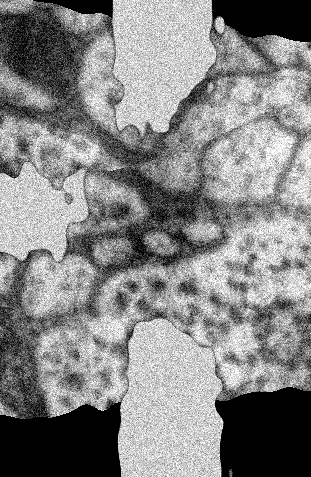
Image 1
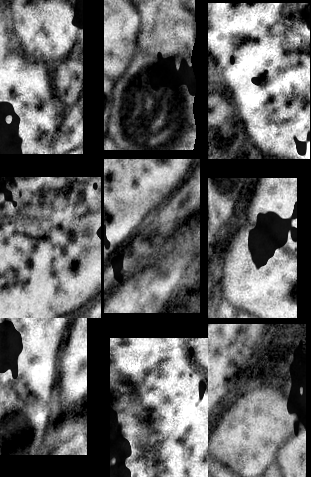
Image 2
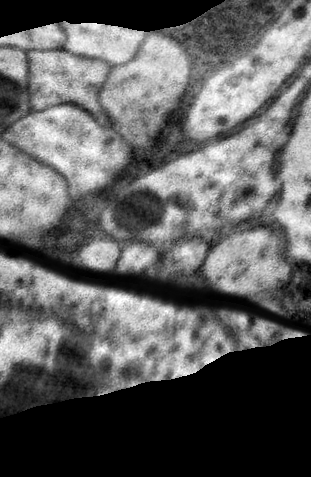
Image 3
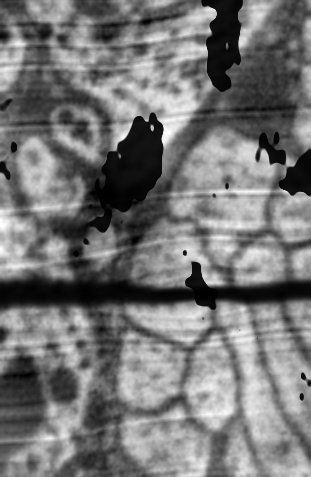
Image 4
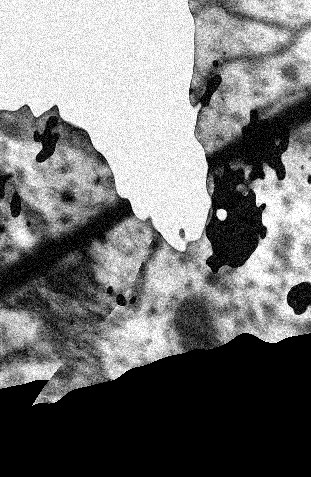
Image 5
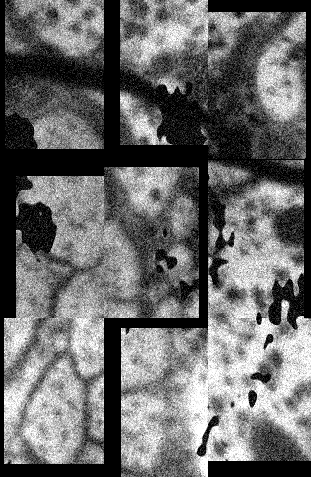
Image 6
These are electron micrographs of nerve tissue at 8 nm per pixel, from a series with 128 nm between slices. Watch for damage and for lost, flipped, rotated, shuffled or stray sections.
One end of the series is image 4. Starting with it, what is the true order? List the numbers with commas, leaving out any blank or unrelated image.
4, 6, 5, 1, 3, 2

